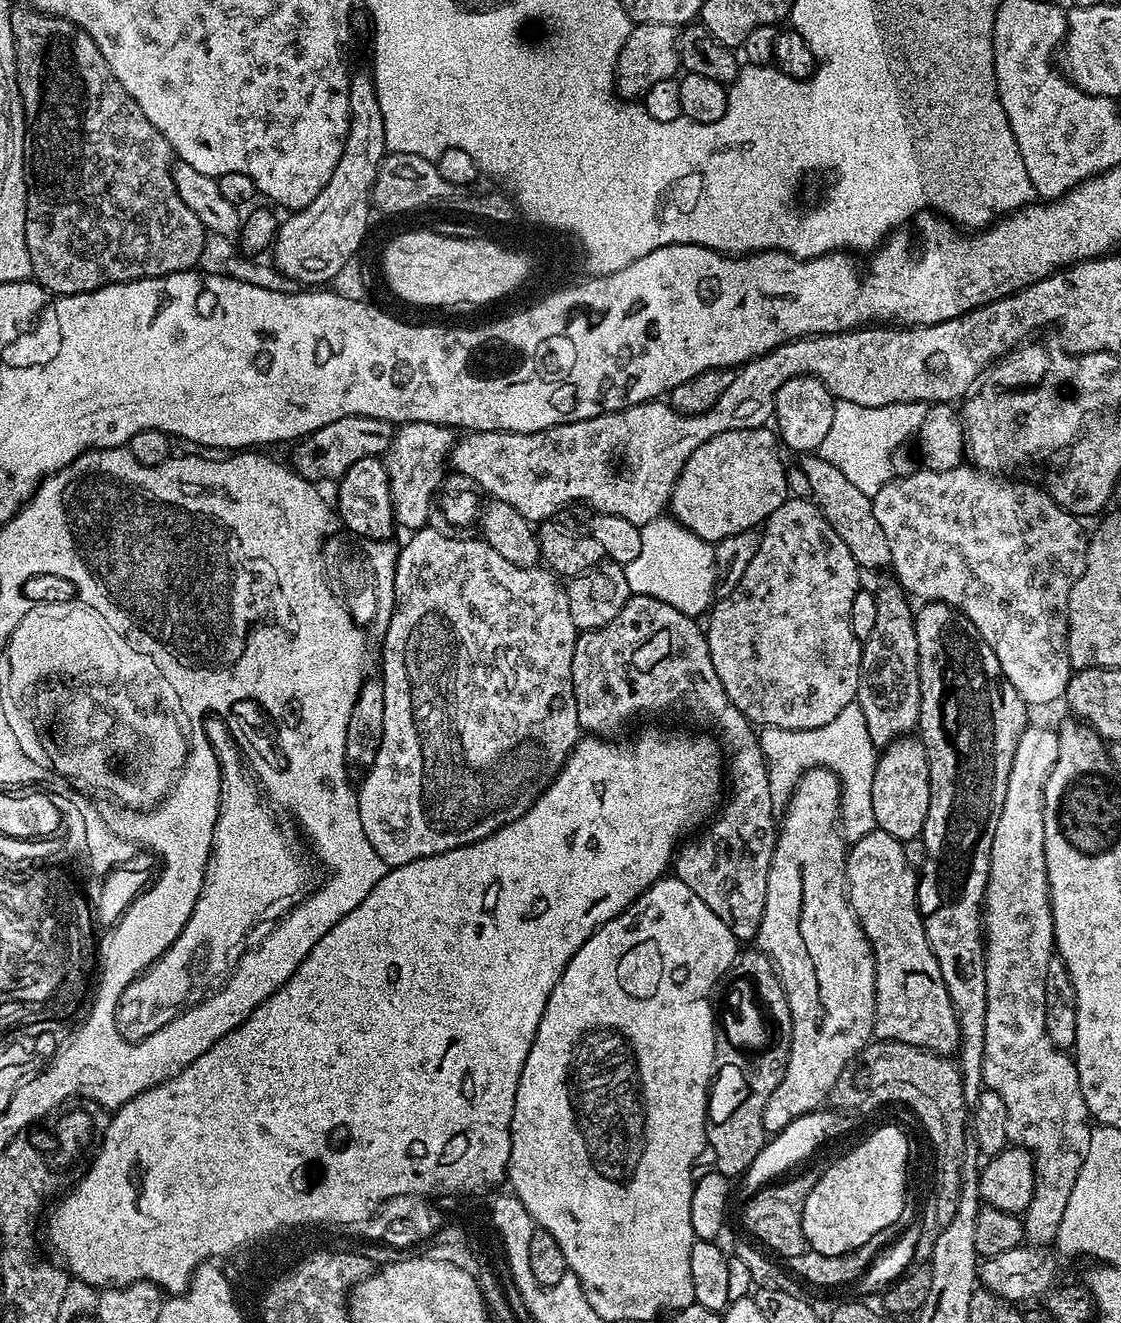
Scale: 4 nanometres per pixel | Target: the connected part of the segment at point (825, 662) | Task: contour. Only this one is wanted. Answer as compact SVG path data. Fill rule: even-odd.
M789 498L770 514L762 525L760 532L760 545L758 554L754 554L750 566L746 566L746 574L742 574L742 582L734 586L734 590L726 598L716 600L707 613L706 635L710 646L710 662L714 662L714 670L718 670L718 678L734 706L742 710L742 714L753 725L765 728L781 728L782 730L814 730L818 726L826 726L826 722L833 720L837 714L846 710L846 706L853 704L858 690L858 678L860 677L860 649L862 642L850 630L850 602L854 602L856 593L861 591L860 575L862 569L854 562L854 554L846 547L846 542L834 534L834 526L826 522L826 518L820 513L820 507L812 503L811 499Z

